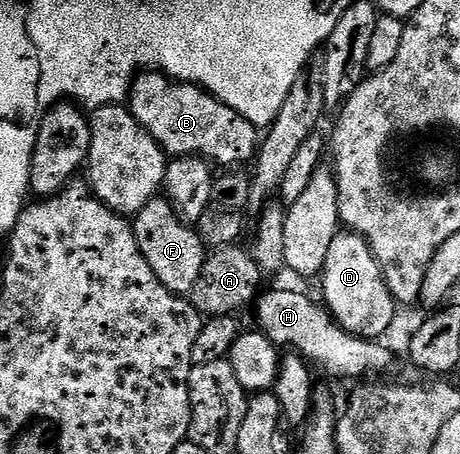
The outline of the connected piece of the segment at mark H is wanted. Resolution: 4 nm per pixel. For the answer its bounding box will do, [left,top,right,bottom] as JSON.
[256,289,395,379]

